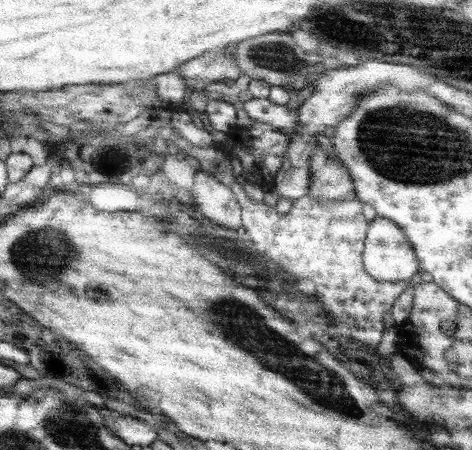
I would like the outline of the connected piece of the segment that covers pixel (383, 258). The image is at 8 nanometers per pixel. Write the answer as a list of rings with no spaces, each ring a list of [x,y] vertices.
[[[375,217],[368,222],[362,249],[362,266],[365,273],[379,283],[408,281],[419,271],[417,258],[403,232],[391,221]]]

